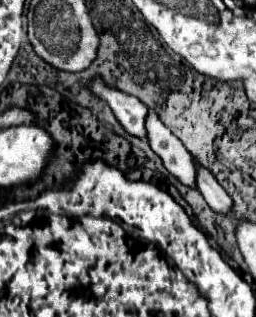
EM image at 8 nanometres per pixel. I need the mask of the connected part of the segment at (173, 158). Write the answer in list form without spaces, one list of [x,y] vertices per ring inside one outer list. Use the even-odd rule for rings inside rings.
[[[150,112],[148,114],[148,142],[150,148],[162,158],[164,168],[178,178],[184,186],[196,188],[196,164],[192,162],[194,158],[188,154],[188,150],[184,148],[184,144],[172,136],[172,132],[168,132],[164,128],[164,124],[160,124],[160,118]]]

